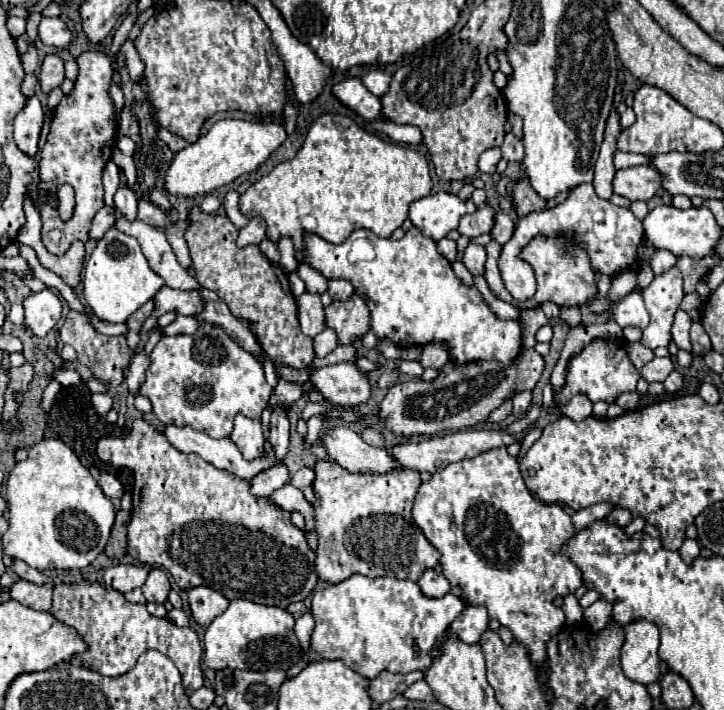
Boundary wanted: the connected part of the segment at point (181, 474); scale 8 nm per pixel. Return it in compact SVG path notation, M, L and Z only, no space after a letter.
M137 418L127 436L101 438L97 456L107 464L121 464L133 472L133 510L127 528L127 552L155 568L165 568L181 590L209 586L221 592L227 600L245 598L265 606L287 608L293 602L305 600L317 584L315 552L309 548L305 534L291 522L291 514L269 498L251 494L251 484L219 470L197 454L179 452L163 432L155 430L147 420Z

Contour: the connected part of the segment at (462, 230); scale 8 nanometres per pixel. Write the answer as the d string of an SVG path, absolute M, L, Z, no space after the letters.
M483 206L477 208L473 214L465 214L459 222L459 234L467 236L467 238L475 238L481 234L487 234L493 226L493 218L495 218L495 210L491 206Z

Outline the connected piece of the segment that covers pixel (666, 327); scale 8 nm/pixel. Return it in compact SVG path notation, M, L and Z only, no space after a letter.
M677 266L667 270L661 276L655 276L653 282L641 292L647 312L651 316L649 326L643 330L641 342L655 350L659 346L669 346L671 342L671 324L673 316L683 300L683 274Z

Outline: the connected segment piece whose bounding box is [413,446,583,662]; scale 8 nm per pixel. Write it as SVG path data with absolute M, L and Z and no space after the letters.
M507 446L481 452L475 458L455 462L435 472L431 480L423 482L417 490L413 520L429 544L441 552L443 576L451 586L463 590L463 602L487 606L489 618L511 628L513 638L527 646L533 662L545 662L547 638L557 634L565 624L565 614L561 608L553 606L553 600L557 596L573 594L583 584L581 576L577 580L577 566L559 554L559 546L575 534L575 526L559 504L545 504L537 496L531 496L521 478L517 458L509 456Z

